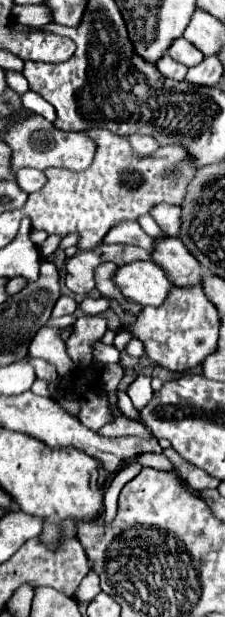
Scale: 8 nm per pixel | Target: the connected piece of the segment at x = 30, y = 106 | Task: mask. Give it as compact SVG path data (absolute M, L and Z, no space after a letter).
M27 91L27 93L19 95L19 99L21 99L21 105L23 105L27 111L39 113L39 115L43 115L43 117L49 119L49 121L55 119L55 109L53 109L45 99L41 99L41 95L35 95L33 91Z

